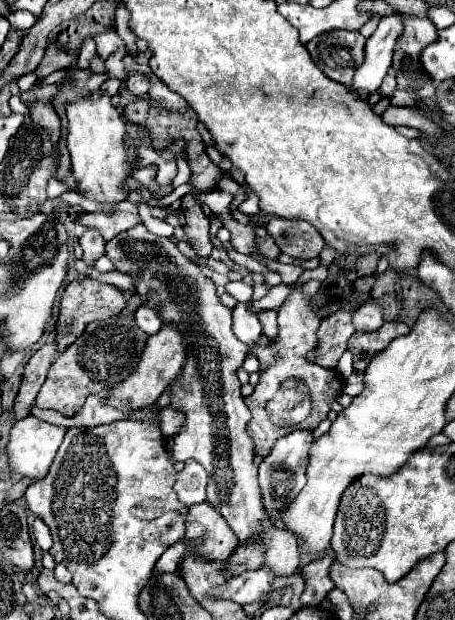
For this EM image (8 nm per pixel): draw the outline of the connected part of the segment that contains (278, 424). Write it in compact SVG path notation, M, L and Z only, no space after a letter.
M302 283L290 285L290 295L278 311L278 337L276 347L280 353L280 361L268 369L260 369L260 381L254 387L254 393L246 397L246 405L252 413L250 425L246 425L248 435L254 441L254 453L266 457L274 447L278 437L284 437L292 431L312 431L318 427L330 411L330 405L342 395L342 379L332 369L324 369L320 365L308 363L304 357L308 351L316 347L316 331L320 325L320 317L314 315L310 307L310 295L304 295Z

